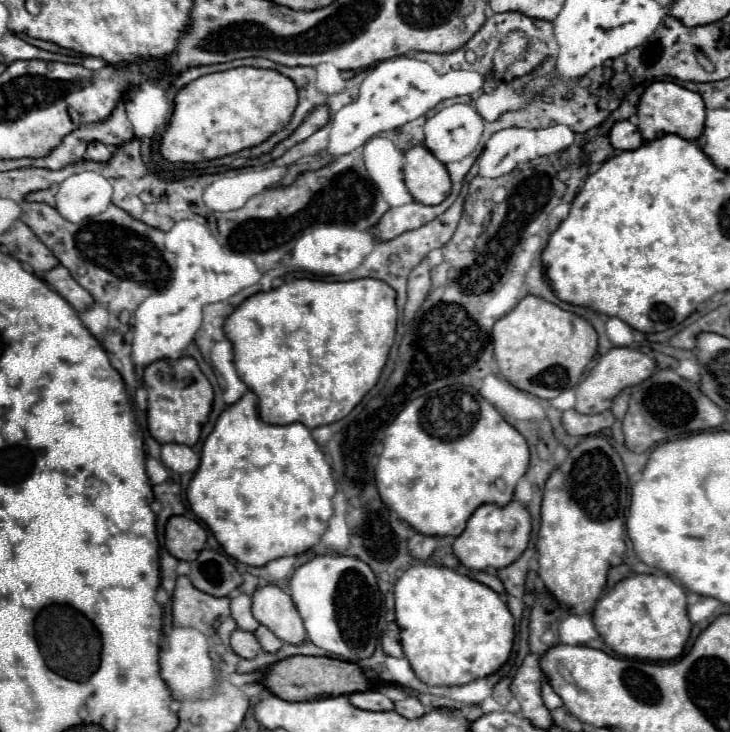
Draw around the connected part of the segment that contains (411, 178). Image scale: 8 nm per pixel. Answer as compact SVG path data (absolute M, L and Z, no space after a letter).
M415 145L405 151L403 175L409 193L423 205L439 205L451 193L445 165L439 163L423 145Z

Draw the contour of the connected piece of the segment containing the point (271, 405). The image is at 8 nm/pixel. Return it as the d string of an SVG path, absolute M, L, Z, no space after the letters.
M293 279L277 289L247 297L225 321L225 337L233 345L237 375L259 397L259 415L269 425L303 423L307 429L347 417L375 387L385 367L397 327L397 293L379 279L321 281Z

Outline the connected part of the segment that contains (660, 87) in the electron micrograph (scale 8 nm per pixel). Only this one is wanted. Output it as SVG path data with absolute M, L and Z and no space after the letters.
M655 81L641 95L637 117L639 117L639 131L643 139L647 141L667 135L667 133L675 133L683 139L695 141L703 133L703 127L705 127L705 103L699 93L693 93L677 83Z

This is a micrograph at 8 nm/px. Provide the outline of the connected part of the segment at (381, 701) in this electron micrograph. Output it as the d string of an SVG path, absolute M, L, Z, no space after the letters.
M375 689L369 691L357 691L349 695L349 703L355 705L357 709L365 709L365 711L391 711L393 703L389 697L381 695Z

